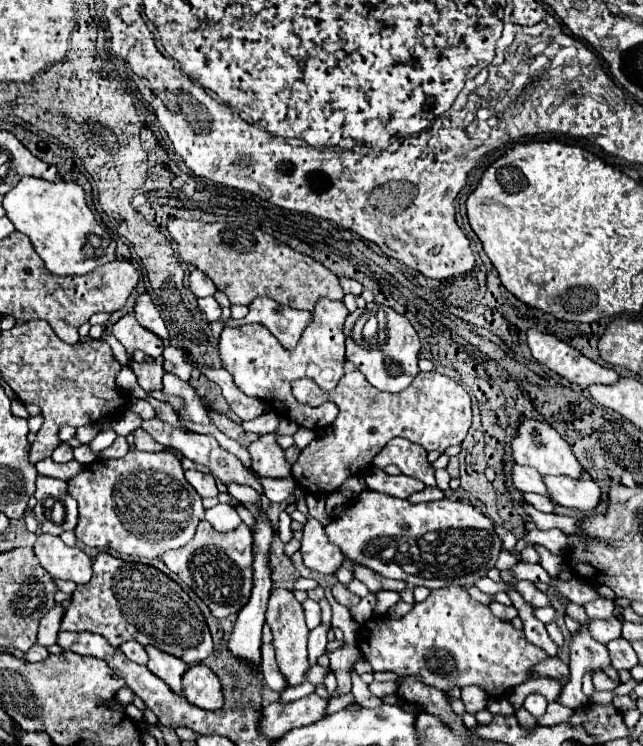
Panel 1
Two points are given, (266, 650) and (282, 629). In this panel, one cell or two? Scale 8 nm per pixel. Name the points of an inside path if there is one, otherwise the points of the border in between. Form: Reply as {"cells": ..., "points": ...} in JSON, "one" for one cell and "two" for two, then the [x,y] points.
{"cells":"two","points":[[272,644],[274,645],[276,651],[277,665],[279,666],[281,673],[287,678],[288,686]]}

